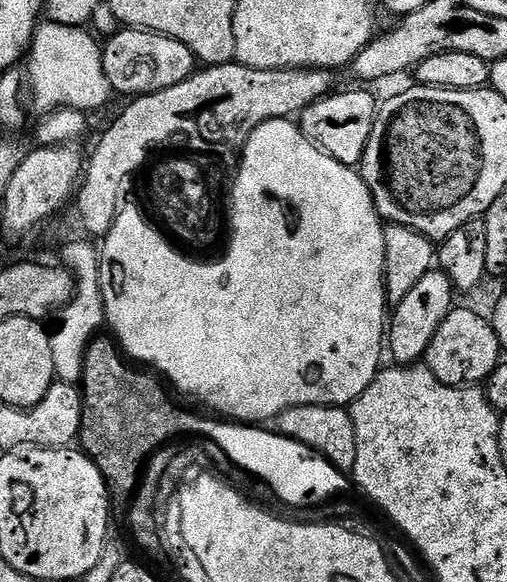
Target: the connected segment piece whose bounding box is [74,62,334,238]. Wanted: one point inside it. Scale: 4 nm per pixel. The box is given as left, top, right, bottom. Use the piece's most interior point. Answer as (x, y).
(219, 105)

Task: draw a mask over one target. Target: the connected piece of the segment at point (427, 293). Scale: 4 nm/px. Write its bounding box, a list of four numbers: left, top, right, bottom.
[386,270,454,366]

